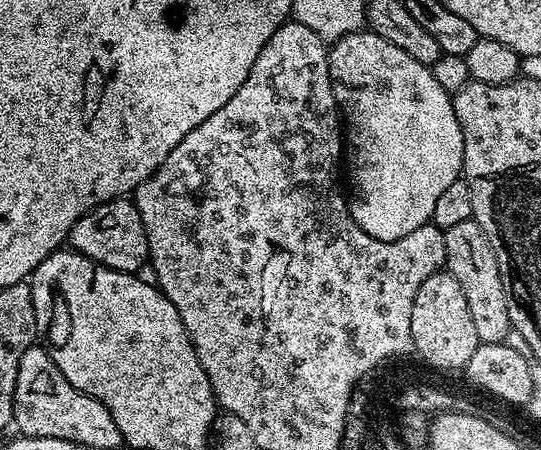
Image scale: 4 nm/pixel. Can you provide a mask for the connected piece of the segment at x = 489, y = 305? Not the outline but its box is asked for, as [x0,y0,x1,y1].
[445,218,513,344]

